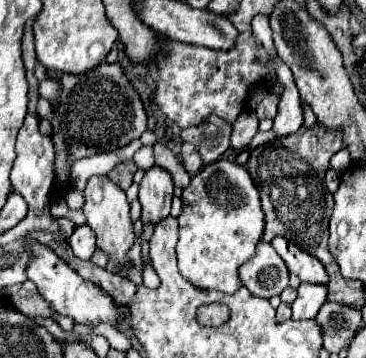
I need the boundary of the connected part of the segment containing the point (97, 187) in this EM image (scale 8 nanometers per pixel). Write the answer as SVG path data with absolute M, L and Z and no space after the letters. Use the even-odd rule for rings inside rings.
M92 176L86 182L84 188L84 206L82 212L86 214L86 224L96 232L96 244L98 248L106 250L110 258L118 260L120 268L126 268L128 258L126 252L134 244L134 232L130 222L130 204L126 200L126 194L120 186L116 186L108 176Z

